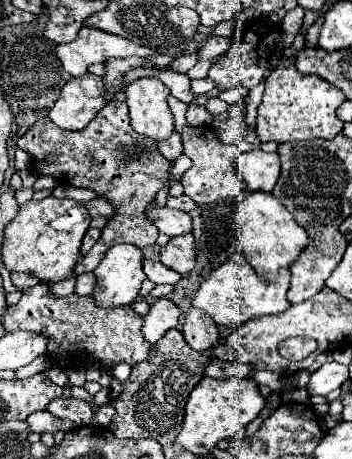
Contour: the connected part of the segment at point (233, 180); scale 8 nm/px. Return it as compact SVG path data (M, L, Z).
M168 97L168 105L172 109L174 115L174 123L176 123L176 131L182 135L182 145L184 145L184 153L192 159L192 167L184 173L182 177L182 185L184 185L184 193L196 203L196 205L210 205L210 203L218 203L230 197L240 197L248 187L244 177L238 173L238 167L234 165L236 157L244 151L252 151L256 147L260 147L258 135L254 129L248 129L248 135L238 143L238 145L224 145L222 141L218 141L216 133L212 131L212 127L192 127L186 123L186 113L188 105L178 101L176 97Z

